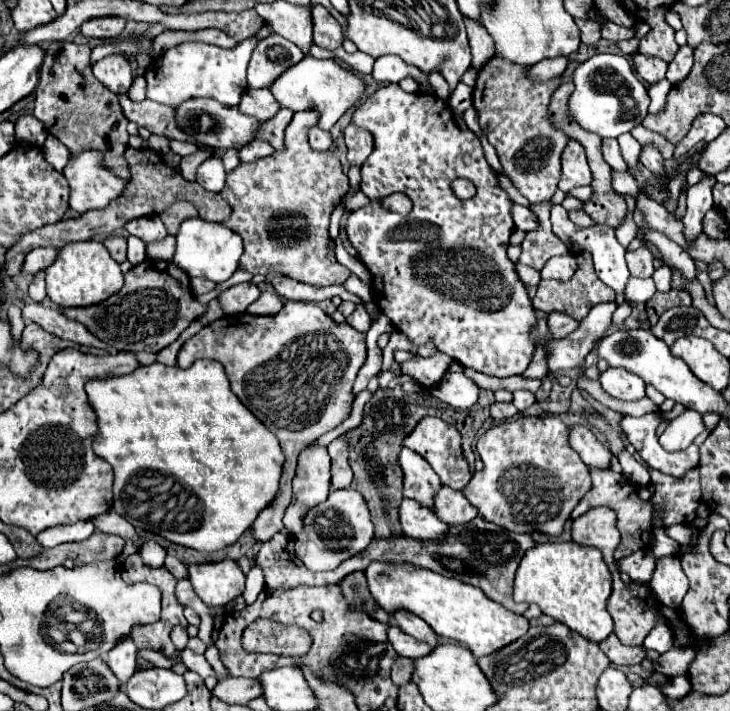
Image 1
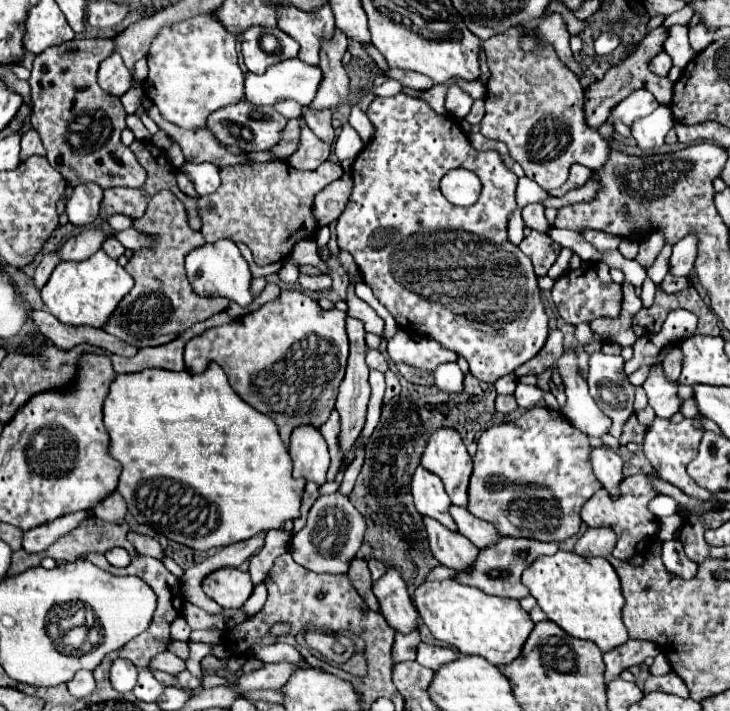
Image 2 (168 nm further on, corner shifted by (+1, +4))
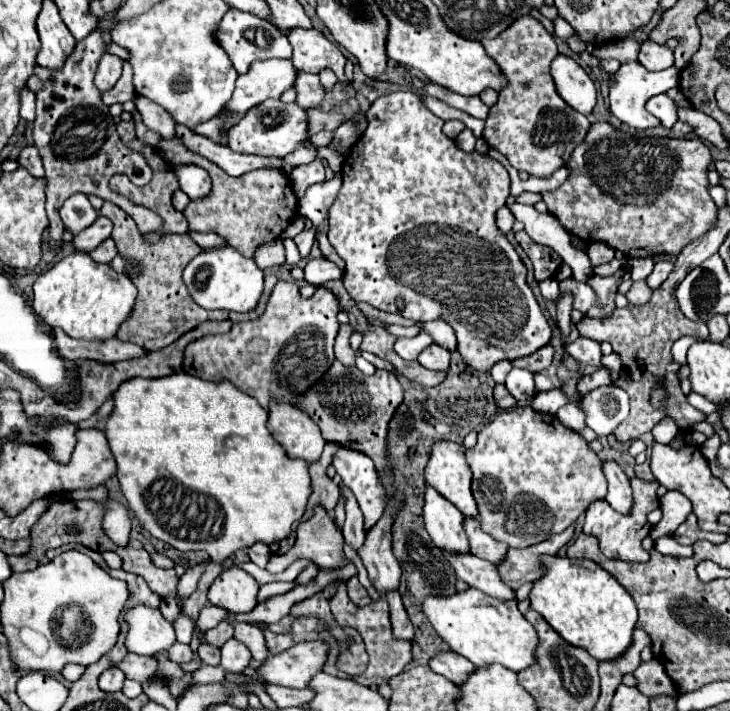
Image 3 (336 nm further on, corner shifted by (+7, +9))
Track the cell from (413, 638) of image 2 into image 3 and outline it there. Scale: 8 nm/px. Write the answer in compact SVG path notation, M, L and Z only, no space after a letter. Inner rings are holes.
M392 592L392 594L386 594L388 598L388 604L390 604L390 622L392 622L392 632L398 640L412 640L414 638L414 626L402 606L402 600L400 600L400 594L398 592Z

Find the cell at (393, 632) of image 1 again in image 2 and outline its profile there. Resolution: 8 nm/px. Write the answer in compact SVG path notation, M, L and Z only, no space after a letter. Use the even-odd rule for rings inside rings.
M420 643L418 647L418 663L424 665L424 667L430 667L432 671L438 671L438 667L454 661L454 659L460 659L460 653L454 651L454 649L446 649L446 647L434 647L434 645L426 645L426 643Z

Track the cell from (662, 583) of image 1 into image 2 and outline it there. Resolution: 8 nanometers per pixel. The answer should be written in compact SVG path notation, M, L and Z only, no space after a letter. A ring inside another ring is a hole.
M672 539L672 541L664 541L662 545L662 559L664 559L664 565L670 573L682 577L682 579L692 579L698 565L686 557L684 553L684 547L678 539Z

